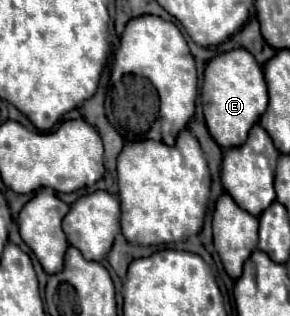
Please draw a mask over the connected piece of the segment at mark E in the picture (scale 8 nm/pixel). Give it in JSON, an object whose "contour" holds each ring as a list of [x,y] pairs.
{"contour":[[[237,48],[215,56],[207,64],[201,88],[201,104],[209,134],[221,148],[245,144],[249,130],[267,110],[267,84],[263,78],[263,68],[257,64],[251,52]]]}

